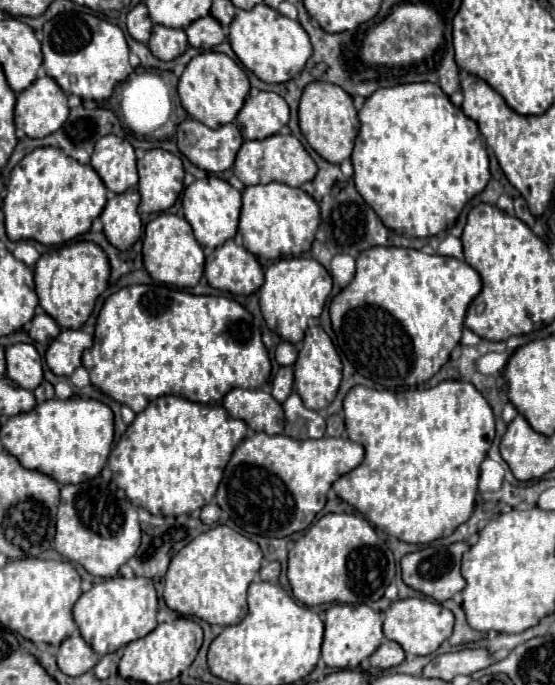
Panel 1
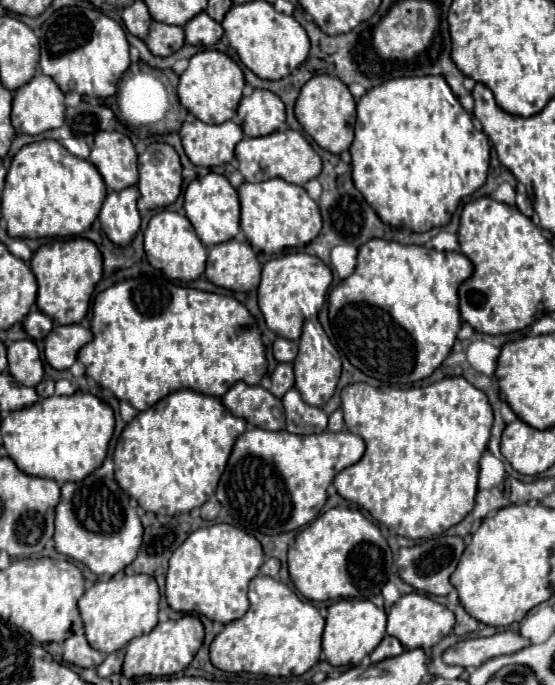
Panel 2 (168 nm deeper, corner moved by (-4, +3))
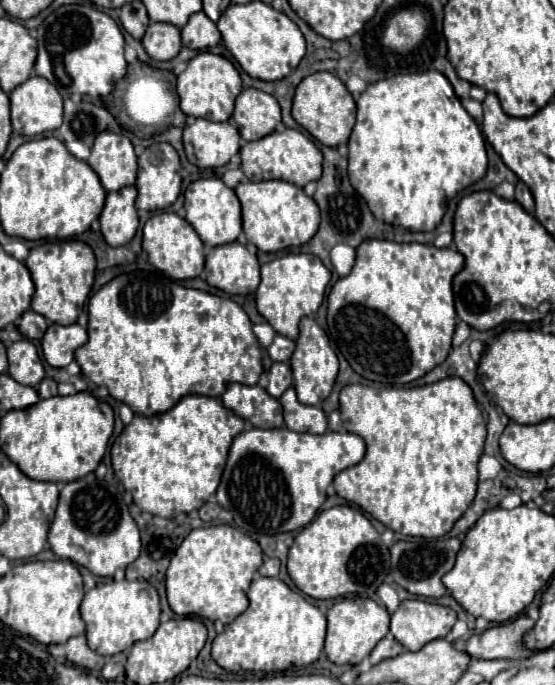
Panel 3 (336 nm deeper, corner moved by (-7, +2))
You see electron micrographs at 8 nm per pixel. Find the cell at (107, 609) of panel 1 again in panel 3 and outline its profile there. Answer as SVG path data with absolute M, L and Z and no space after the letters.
M145 579L99 583L81 603L81 617L85 621L87 645L99 655L115 655L129 649L137 641L149 639L159 627L159 595Z

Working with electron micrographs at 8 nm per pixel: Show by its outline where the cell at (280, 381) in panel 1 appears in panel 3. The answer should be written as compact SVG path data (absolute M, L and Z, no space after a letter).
M273 363L273 367L269 369L269 385L267 385L267 393L271 393L275 399L279 399L283 395L283 391L293 383L293 375L291 375L291 365L289 363Z

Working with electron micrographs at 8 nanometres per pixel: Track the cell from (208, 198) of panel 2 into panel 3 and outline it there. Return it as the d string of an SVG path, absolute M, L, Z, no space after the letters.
M219 177L193 181L185 191L185 219L195 227L201 241L209 247L233 243L241 233L241 203L233 189L229 189Z

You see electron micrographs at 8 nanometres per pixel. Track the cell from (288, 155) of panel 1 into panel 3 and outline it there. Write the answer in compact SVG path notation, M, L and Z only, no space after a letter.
M285 129L281 133L273 131L271 135L259 141L249 141L241 147L239 155L241 155L241 169L249 181L283 179L297 187L305 187L309 181L317 181L321 177L323 155L315 147L315 143L297 129Z

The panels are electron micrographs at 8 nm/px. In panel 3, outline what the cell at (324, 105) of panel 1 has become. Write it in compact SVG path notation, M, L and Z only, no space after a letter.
M319 71L301 81L293 99L293 119L327 147L339 147L349 141L355 125L355 101L345 83L329 71Z

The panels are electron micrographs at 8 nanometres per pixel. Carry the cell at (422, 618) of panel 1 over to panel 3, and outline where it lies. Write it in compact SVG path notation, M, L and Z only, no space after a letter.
M407 599L391 615L389 633L407 649L419 651L425 643L443 639L457 621L457 613L451 607L437 603Z

